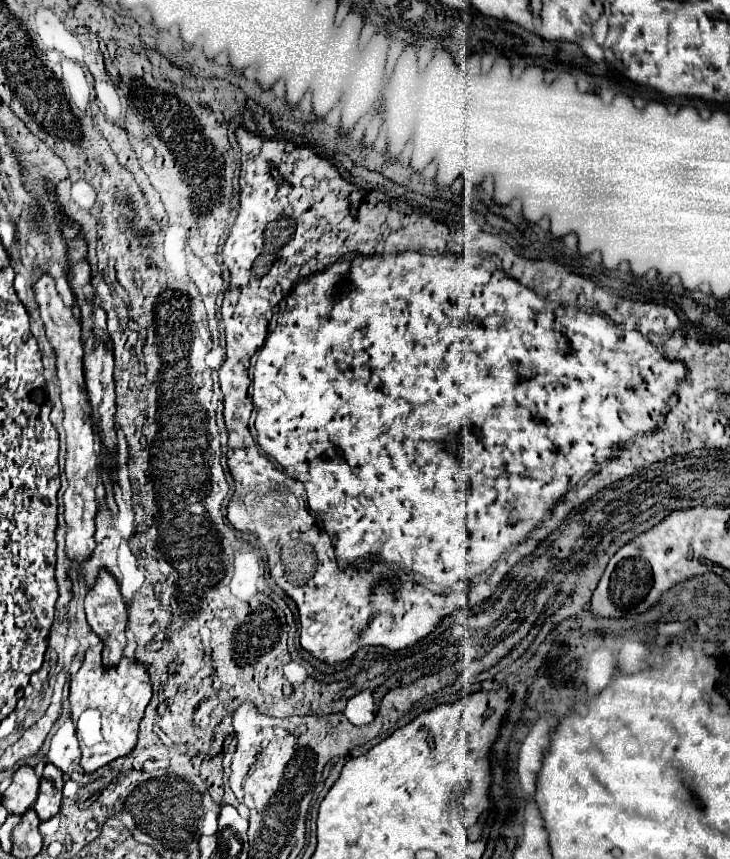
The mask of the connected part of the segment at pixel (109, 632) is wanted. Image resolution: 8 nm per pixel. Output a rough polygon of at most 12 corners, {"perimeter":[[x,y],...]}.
{"perimeter":[[105,571],[85,597],[87,623],[103,641],[103,667],[119,665],[127,607]]}

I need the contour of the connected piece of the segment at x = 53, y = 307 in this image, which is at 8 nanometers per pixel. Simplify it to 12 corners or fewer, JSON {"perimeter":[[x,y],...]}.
{"perimeter":[[35,269],[35,301],[57,353],[67,433],[65,553],[69,571],[95,549],[91,405],[81,325]]}

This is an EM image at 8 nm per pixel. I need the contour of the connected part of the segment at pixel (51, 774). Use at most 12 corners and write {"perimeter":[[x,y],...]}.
{"perimeter":[[45,765],[33,805],[41,821],[59,813],[63,771]]}

